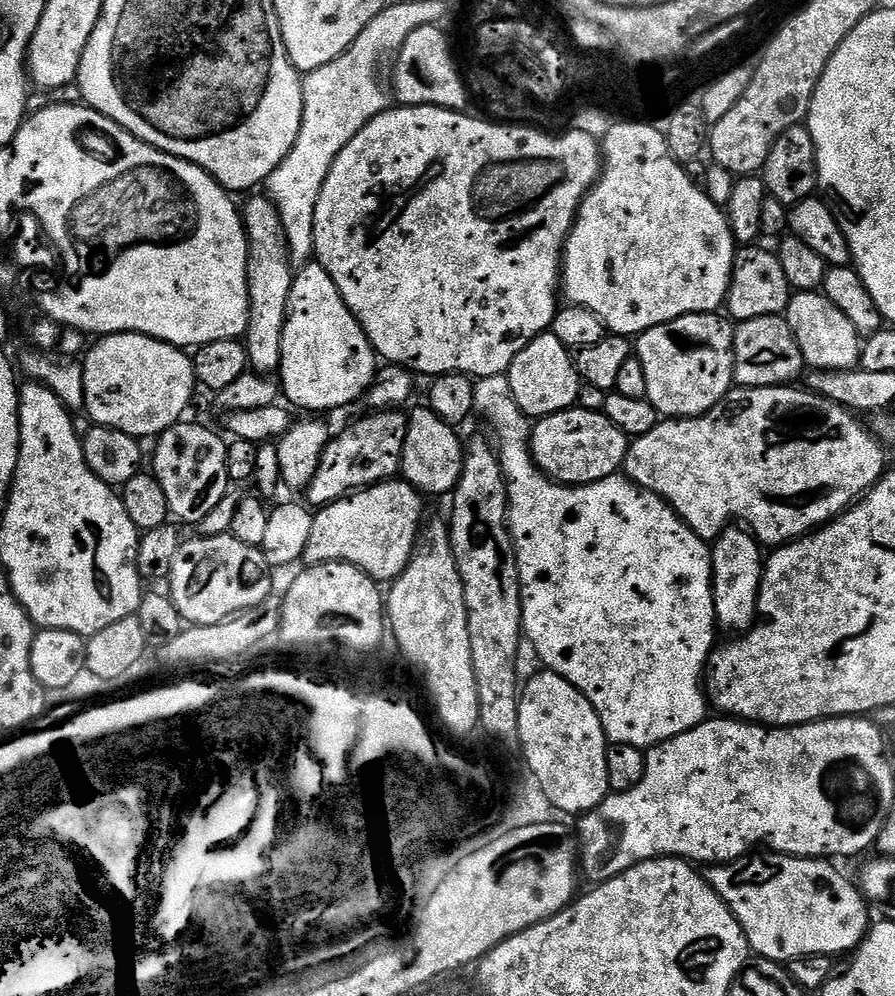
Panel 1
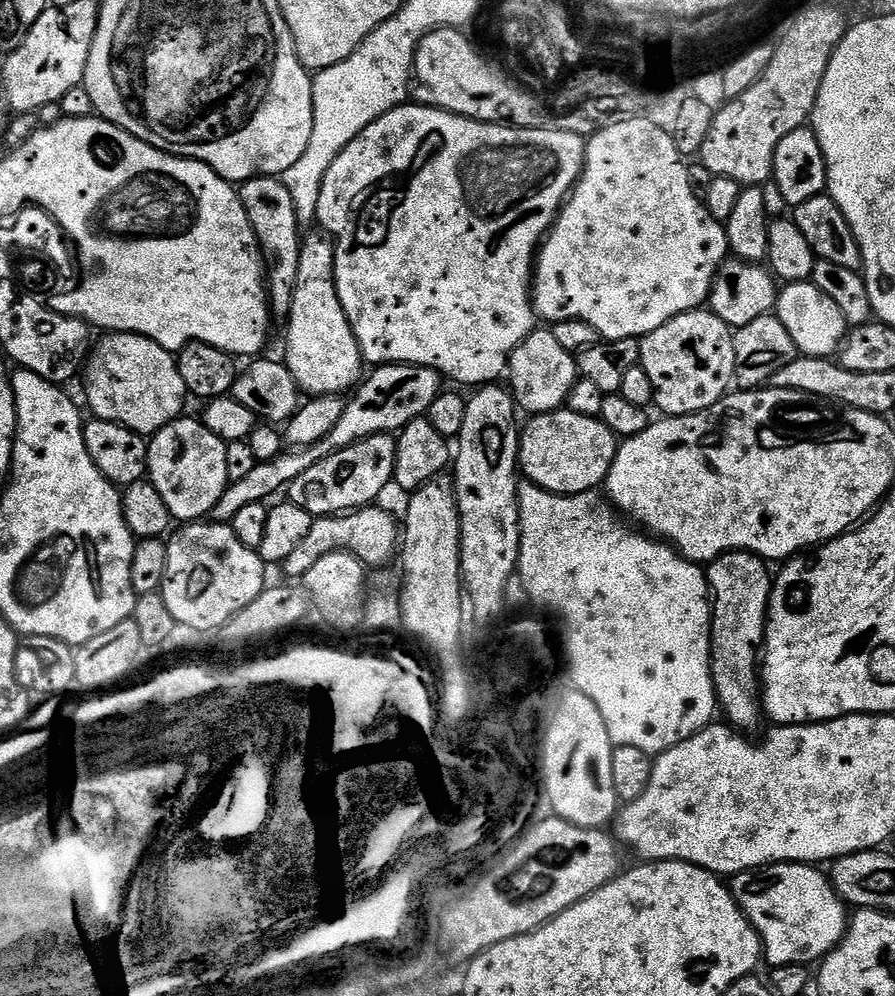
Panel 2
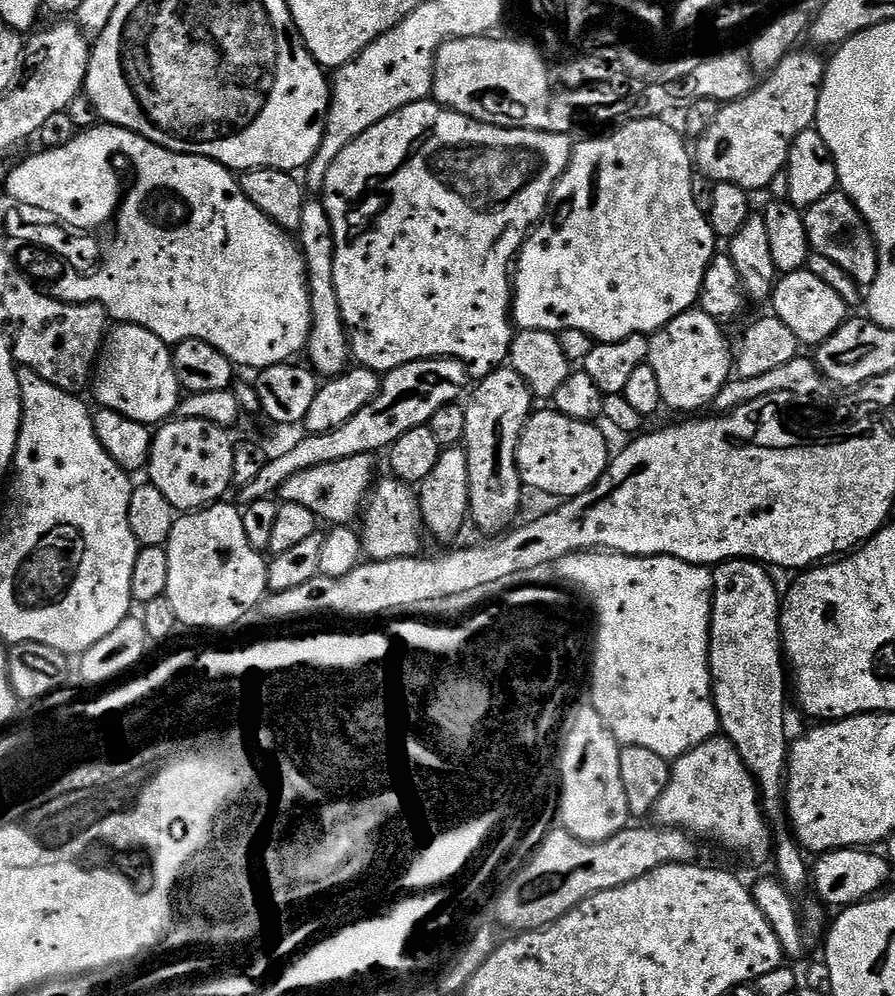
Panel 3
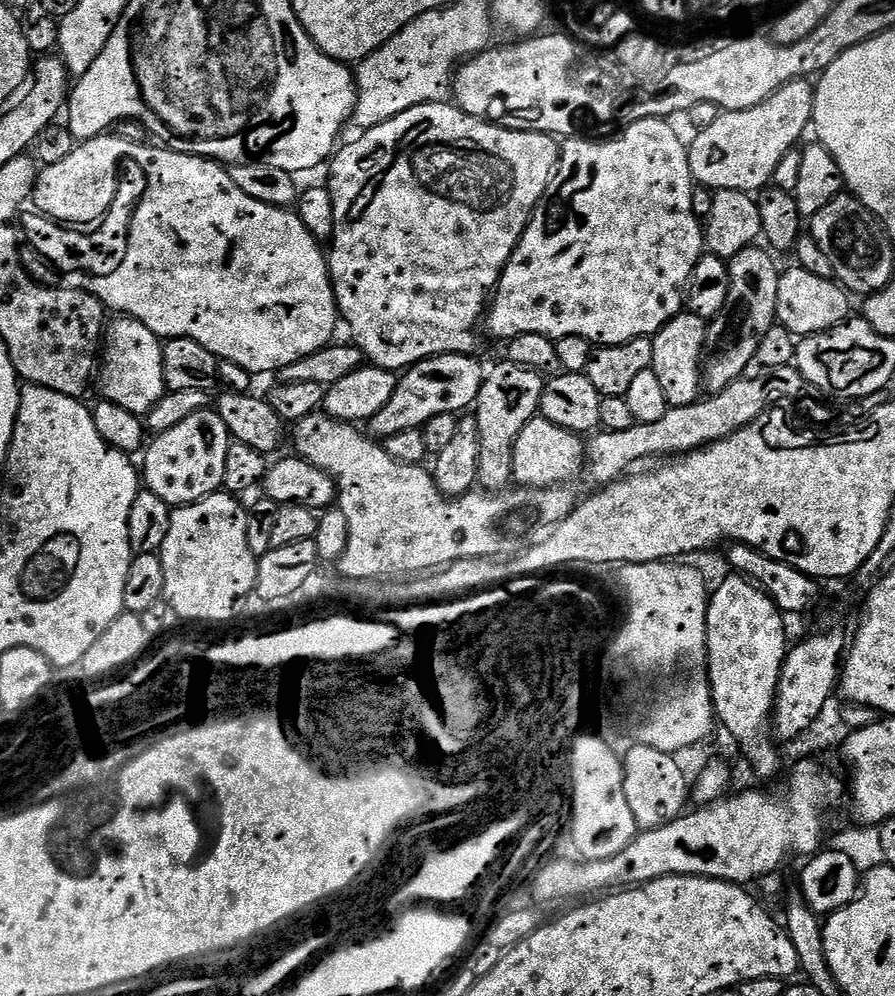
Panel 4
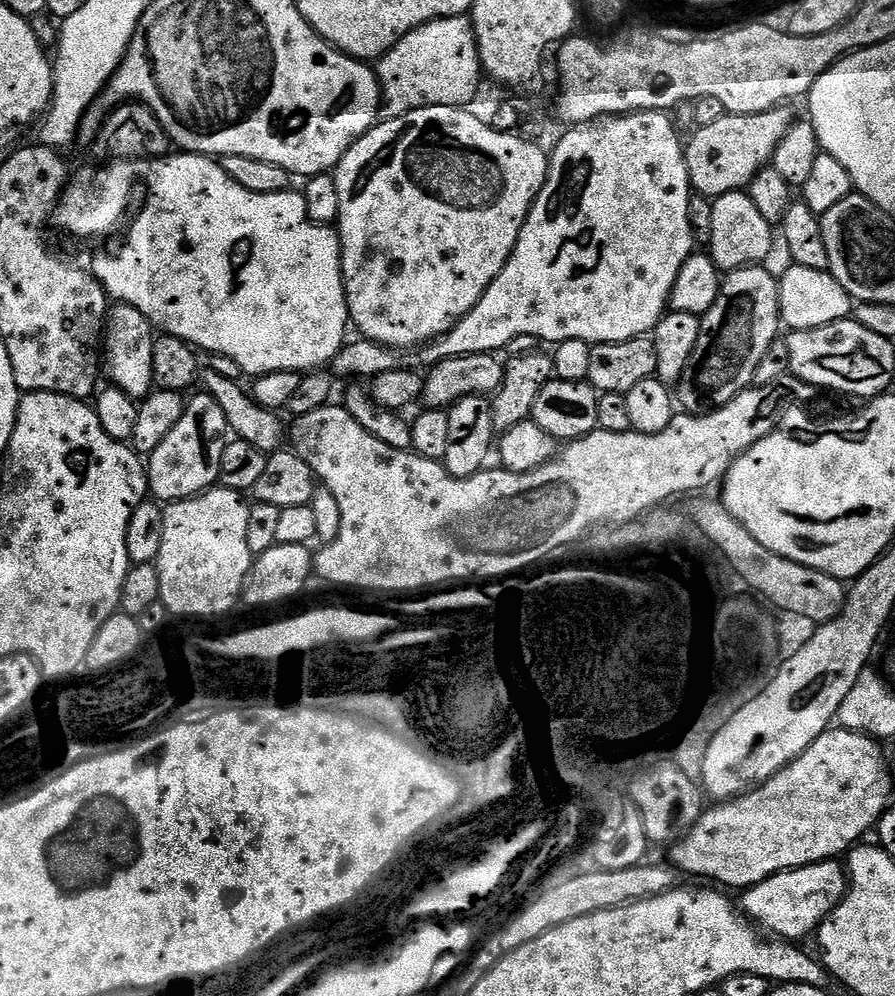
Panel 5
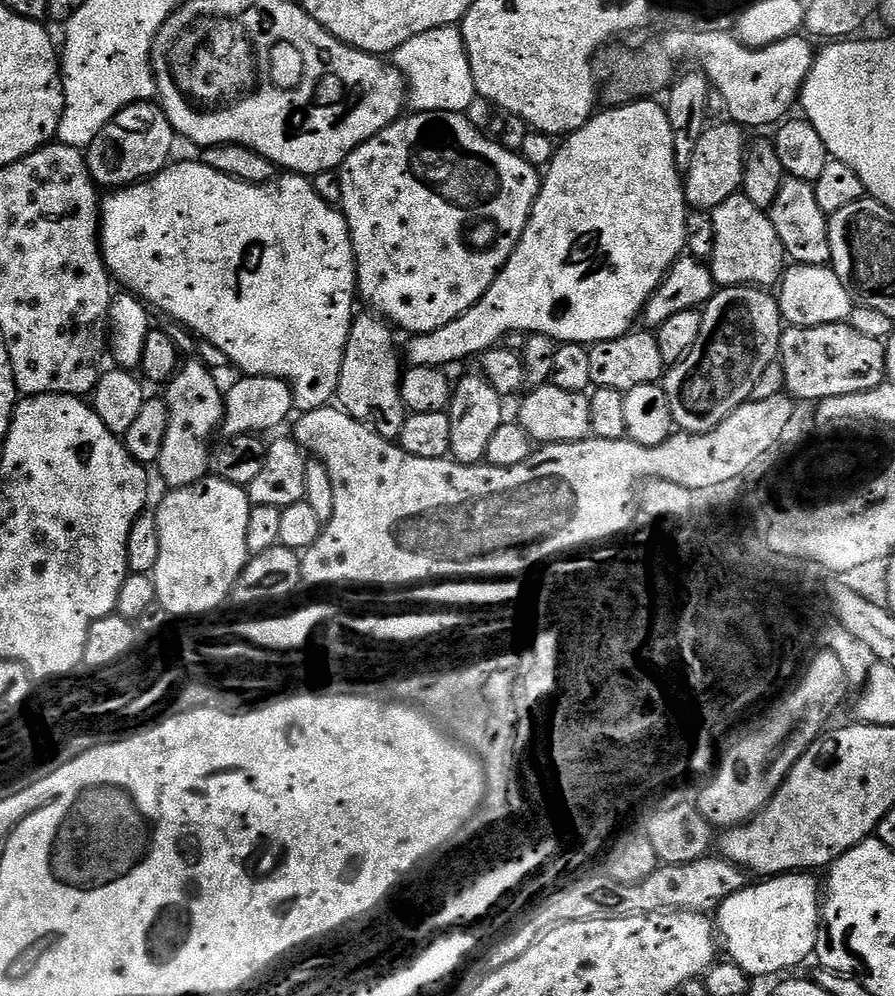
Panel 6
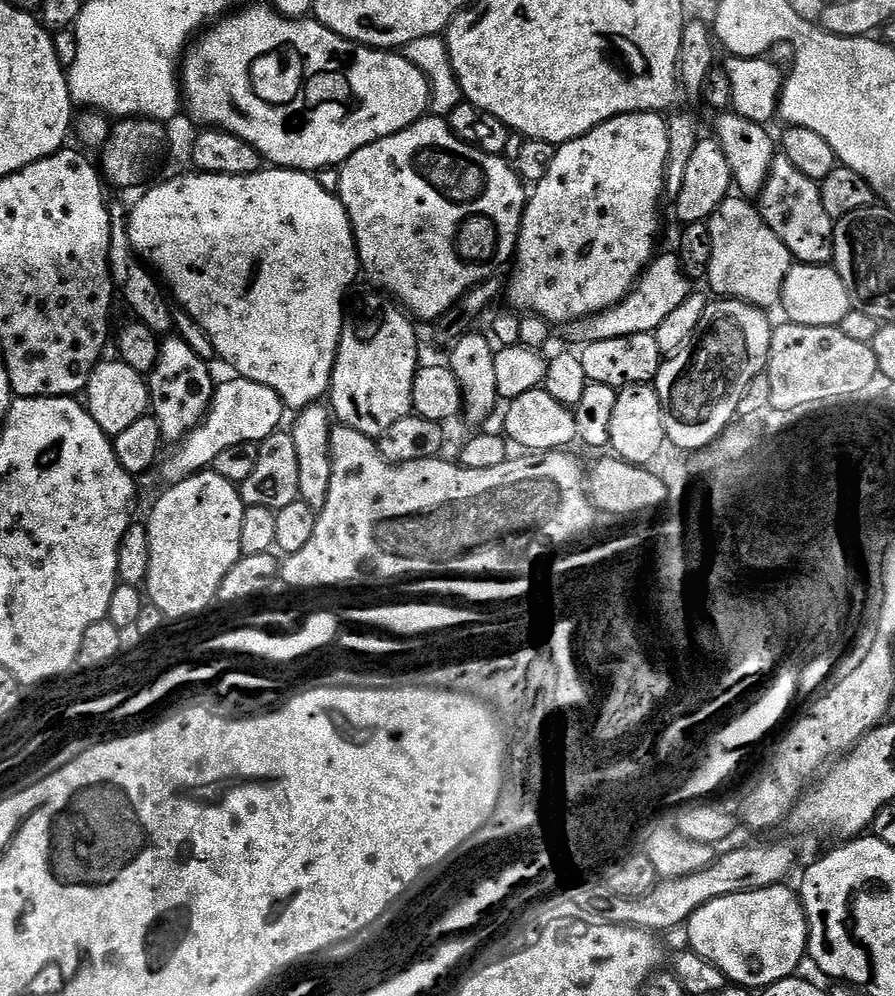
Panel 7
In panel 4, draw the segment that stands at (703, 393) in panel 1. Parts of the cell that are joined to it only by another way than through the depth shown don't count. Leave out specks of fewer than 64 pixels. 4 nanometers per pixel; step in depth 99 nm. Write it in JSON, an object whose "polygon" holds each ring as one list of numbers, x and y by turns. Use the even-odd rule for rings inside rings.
{"polygon":[[691,310,681,311,666,326,652,337,654,342,654,358,650,371,658,374,658,382,666,394,668,407,690,406,702,396,702,365,704,347,708,337,708,324]]}

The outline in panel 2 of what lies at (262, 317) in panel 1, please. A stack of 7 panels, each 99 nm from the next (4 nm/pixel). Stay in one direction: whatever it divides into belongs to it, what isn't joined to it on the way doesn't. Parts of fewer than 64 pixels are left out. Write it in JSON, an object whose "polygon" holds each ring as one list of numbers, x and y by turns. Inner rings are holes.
{"polygon":[[255,176,252,180,243,181,238,191,242,206,246,210,246,218,250,218,250,226,254,226,254,234,264,253,270,311,277,321,287,321,294,302,294,286,298,282,298,258,302,239,302,225,298,222,298,210,294,210,294,198,290,198,290,190,286,190,283,179,278,176]]}

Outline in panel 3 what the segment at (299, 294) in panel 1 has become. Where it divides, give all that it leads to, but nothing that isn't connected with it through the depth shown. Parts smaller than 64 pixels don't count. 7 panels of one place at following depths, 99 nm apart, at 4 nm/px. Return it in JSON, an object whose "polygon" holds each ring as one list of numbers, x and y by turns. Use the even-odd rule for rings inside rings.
{"polygon":[[305,199,302,206,302,222,298,233,298,243,304,254,304,265,308,270,308,293,312,307,312,329,308,335,306,349,307,363,321,377,331,378,340,375,350,364,348,329,344,326,342,310,338,306,338,290,334,286,334,226,330,214,326,214,323,199]]}

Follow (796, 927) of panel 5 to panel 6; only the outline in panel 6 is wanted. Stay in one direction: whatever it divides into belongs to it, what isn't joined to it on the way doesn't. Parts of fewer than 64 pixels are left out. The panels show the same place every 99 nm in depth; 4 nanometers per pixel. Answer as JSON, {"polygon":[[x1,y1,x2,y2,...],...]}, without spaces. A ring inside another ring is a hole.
{"polygon":[[797,870,764,878,723,900,714,912,723,955,753,978,776,976,798,967,803,960,811,961,822,919,822,888,812,876]]}

